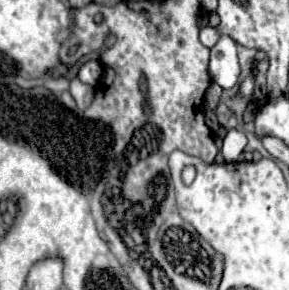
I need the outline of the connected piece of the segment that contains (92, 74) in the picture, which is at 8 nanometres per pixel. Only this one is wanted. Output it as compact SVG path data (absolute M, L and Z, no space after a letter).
M87 61L85 65L81 65L77 77L87 85L97 87L101 83L101 77L103 77L103 65L99 61Z

